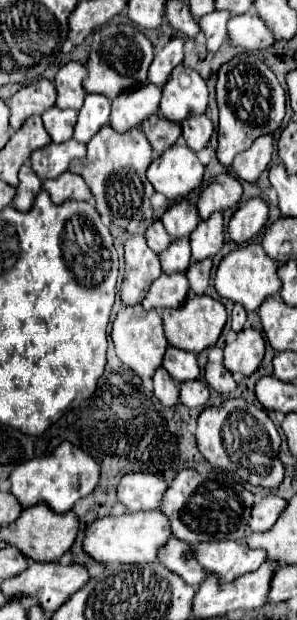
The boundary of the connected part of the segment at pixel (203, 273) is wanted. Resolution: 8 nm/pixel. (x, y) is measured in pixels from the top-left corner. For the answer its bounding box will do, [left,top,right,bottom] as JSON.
[186,260,212,294]

